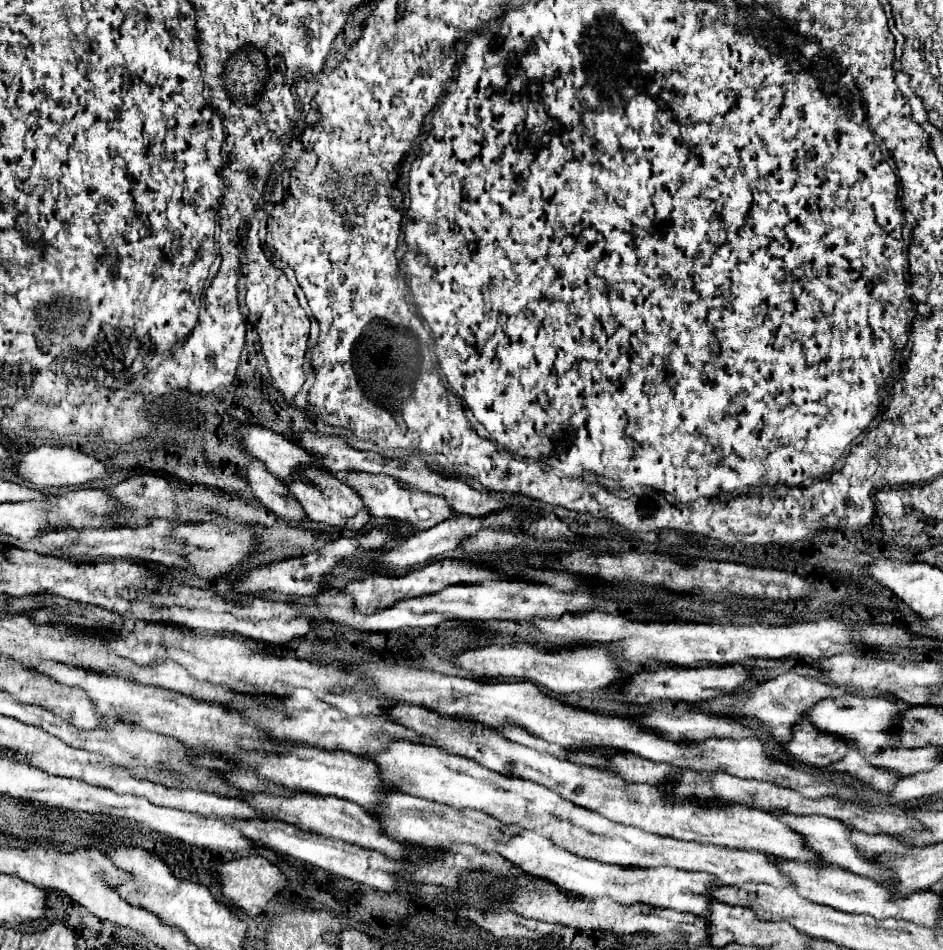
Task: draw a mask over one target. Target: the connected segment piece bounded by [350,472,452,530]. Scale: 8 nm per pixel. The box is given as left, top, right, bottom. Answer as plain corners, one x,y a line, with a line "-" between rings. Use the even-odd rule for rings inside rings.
356,472
356,482
350,488
362,496
362,502
364,502
366,510
372,516
392,518
394,522
418,526
420,530
428,530
430,526
434,526
434,524
438,524
438,522
442,522
442,520
446,520
446,518
452,516
452,510
448,508
448,504
444,502
444,498
420,492
416,488
410,488
410,486
400,484
398,480
394,480
390,476
384,476
384,474
376,474
374,476
374,474

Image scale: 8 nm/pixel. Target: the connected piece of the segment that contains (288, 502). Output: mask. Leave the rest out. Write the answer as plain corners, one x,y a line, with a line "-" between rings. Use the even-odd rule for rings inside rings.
258,460
250,464
250,490
268,510
282,518
302,520
306,516
300,504
288,494
284,482
272,476

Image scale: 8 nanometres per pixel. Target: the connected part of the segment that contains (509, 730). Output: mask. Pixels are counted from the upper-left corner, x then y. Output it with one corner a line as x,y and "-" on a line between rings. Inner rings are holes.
504,726
504,728
498,728
498,730
500,730
500,734
510,736
512,742
518,742
518,744
524,744
524,746
534,748
534,738
532,738
532,734
528,734
524,728
518,728
518,726

